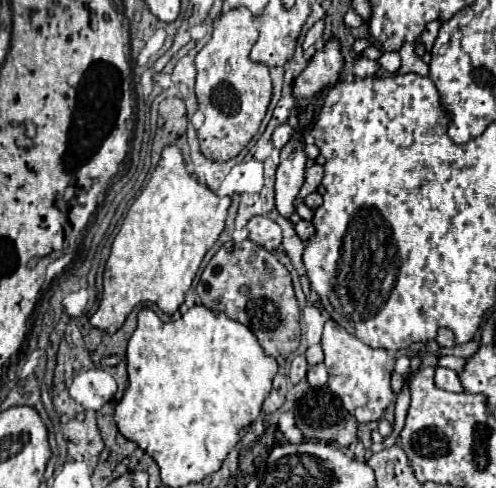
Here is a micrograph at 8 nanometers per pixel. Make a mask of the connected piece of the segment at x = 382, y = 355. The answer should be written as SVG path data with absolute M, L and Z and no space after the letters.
M327 319L323 327L323 353L325 353L325 367L329 371L327 387L341 397L343 407L359 421L371 423L379 421L387 407L395 401L391 391L391 373L395 369L395 357L385 349L371 349L345 329L341 329L333 319Z

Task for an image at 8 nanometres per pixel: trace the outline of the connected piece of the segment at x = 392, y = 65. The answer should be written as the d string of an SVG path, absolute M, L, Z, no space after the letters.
M391 51L391 53L383 53L381 59L379 59L379 63L387 71L397 71L399 65L401 65L401 59L399 59L399 53L397 51Z

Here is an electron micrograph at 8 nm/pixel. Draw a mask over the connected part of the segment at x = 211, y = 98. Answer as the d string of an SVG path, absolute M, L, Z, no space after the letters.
M245 7L229 9L213 21L213 35L207 45L197 53L197 103L205 115L203 125L197 131L201 153L215 161L227 161L239 155L239 151L253 139L267 113L271 101L271 77L269 67L253 63L249 53L257 41L255 17Z

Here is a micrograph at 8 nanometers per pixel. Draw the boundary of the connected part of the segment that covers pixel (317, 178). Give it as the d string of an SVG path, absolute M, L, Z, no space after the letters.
M313 165L313 167L309 167L307 169L307 173L305 173L305 183L303 183L303 187L301 187L301 191L299 191L299 197L301 199L305 199L309 193L313 193L319 185L321 185L321 179L323 179L323 167L321 165Z

